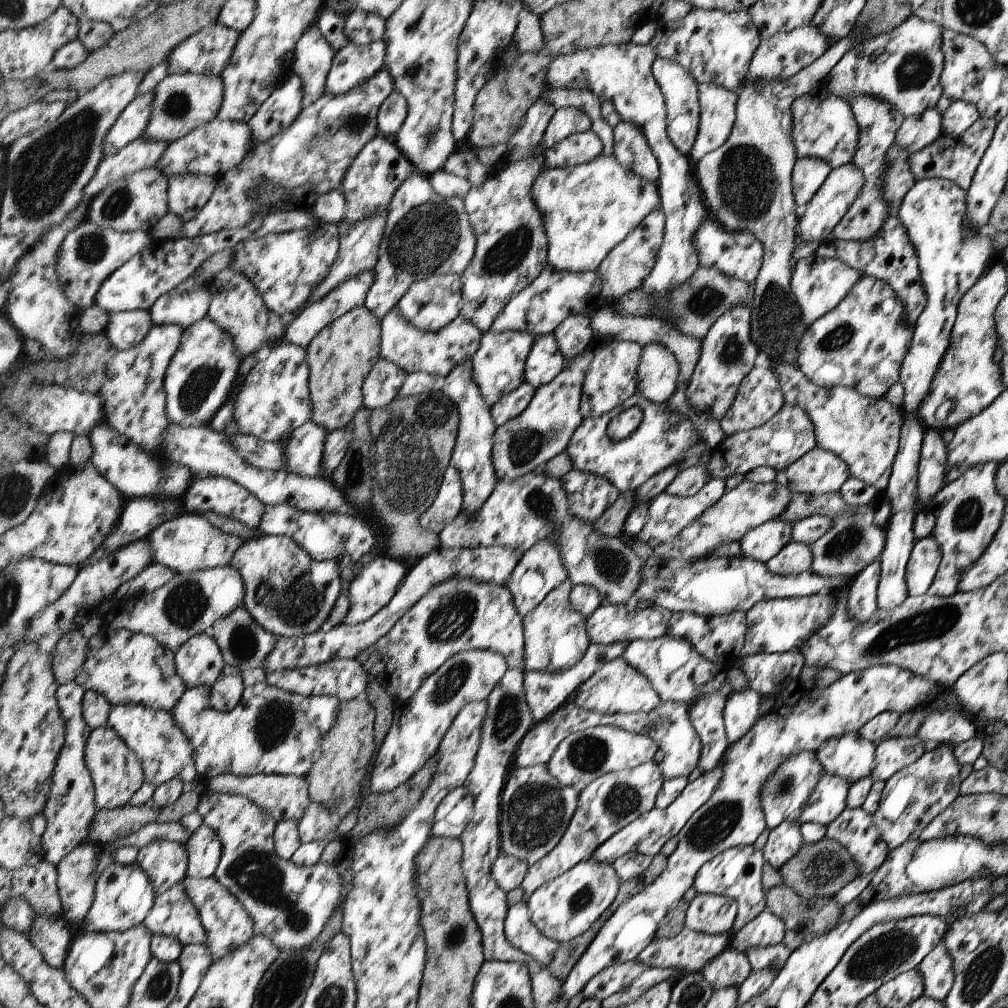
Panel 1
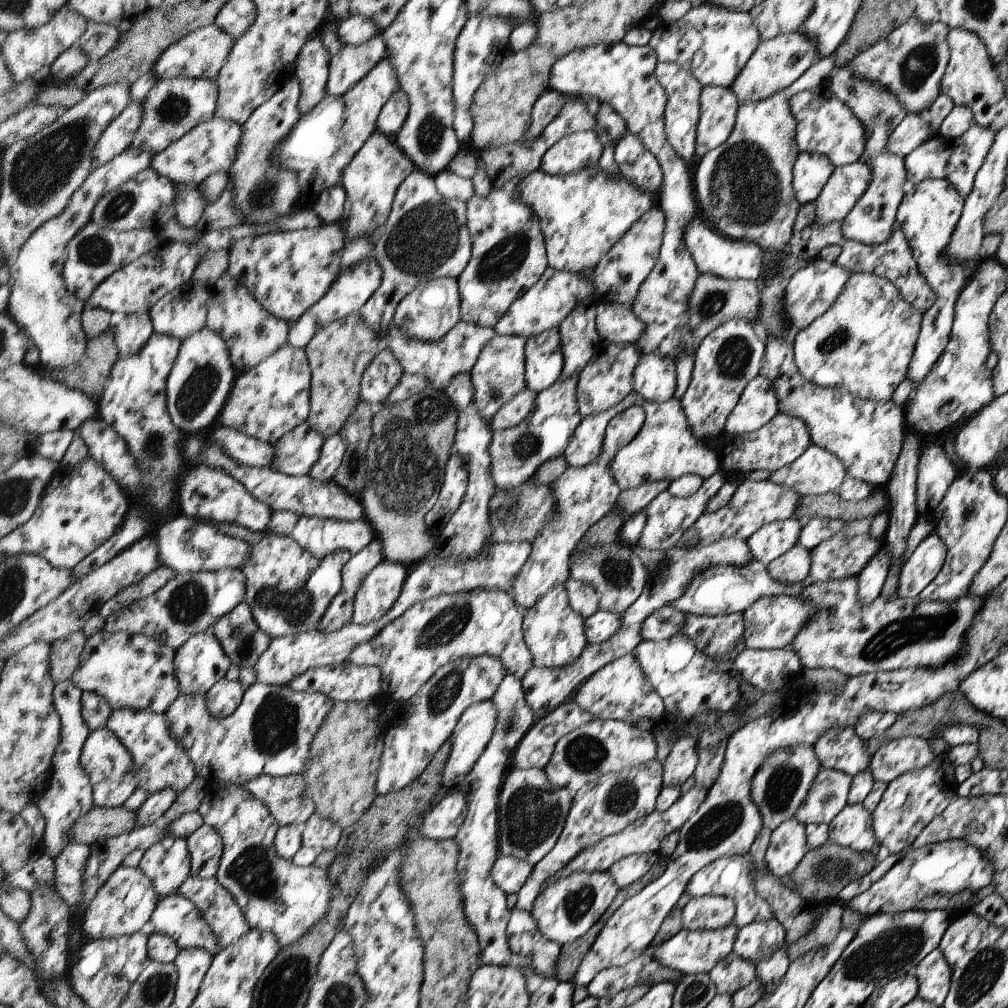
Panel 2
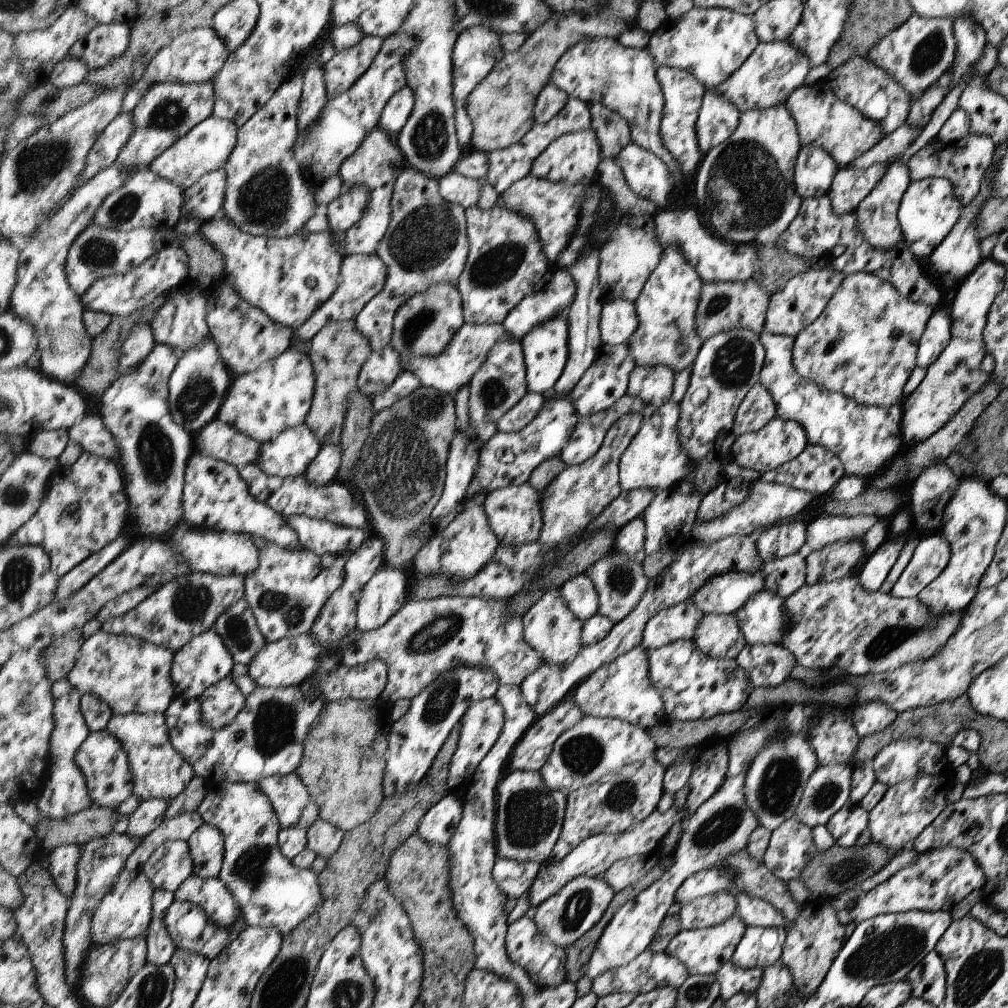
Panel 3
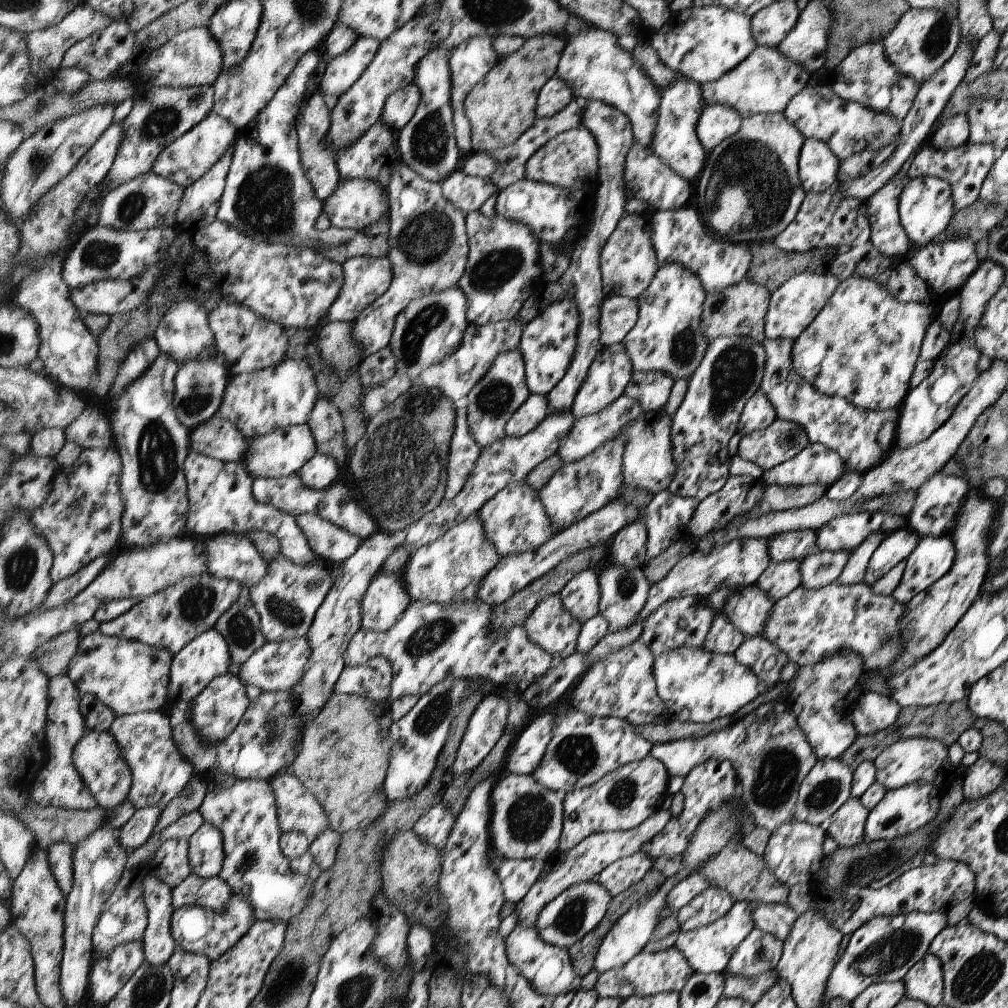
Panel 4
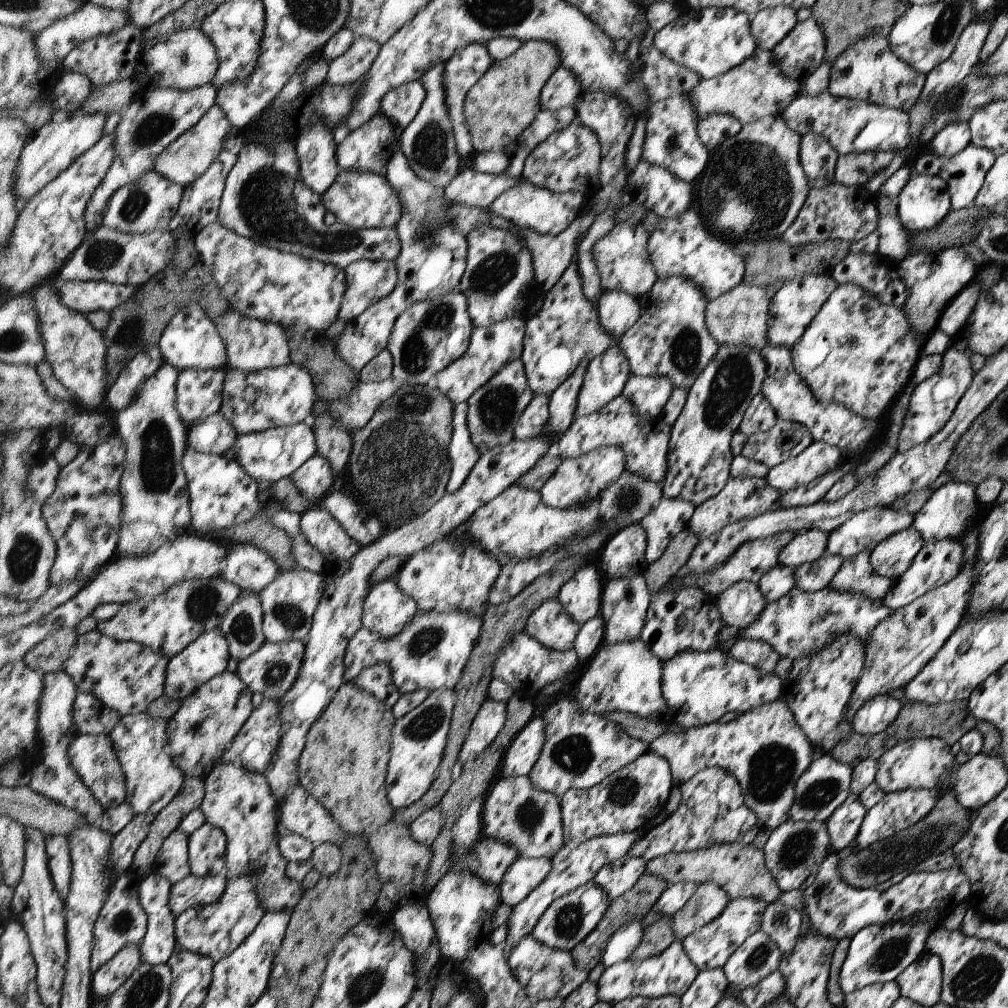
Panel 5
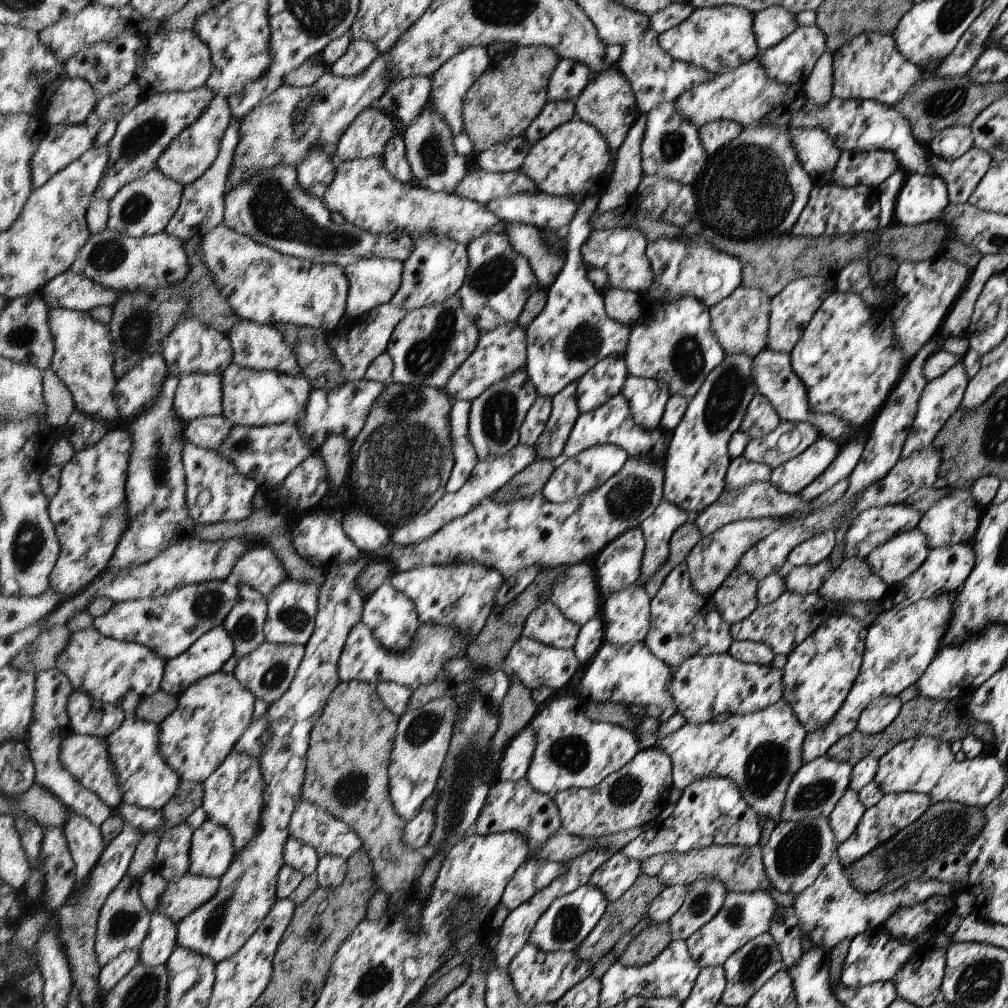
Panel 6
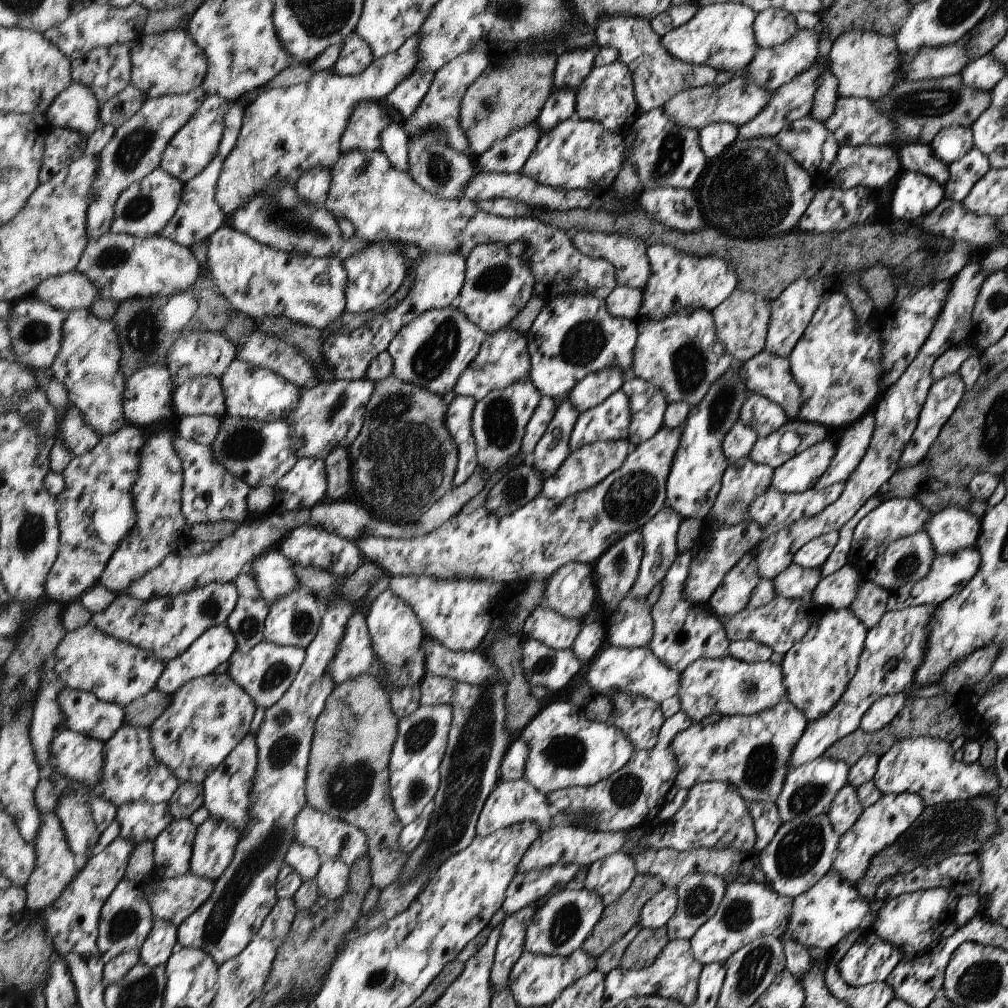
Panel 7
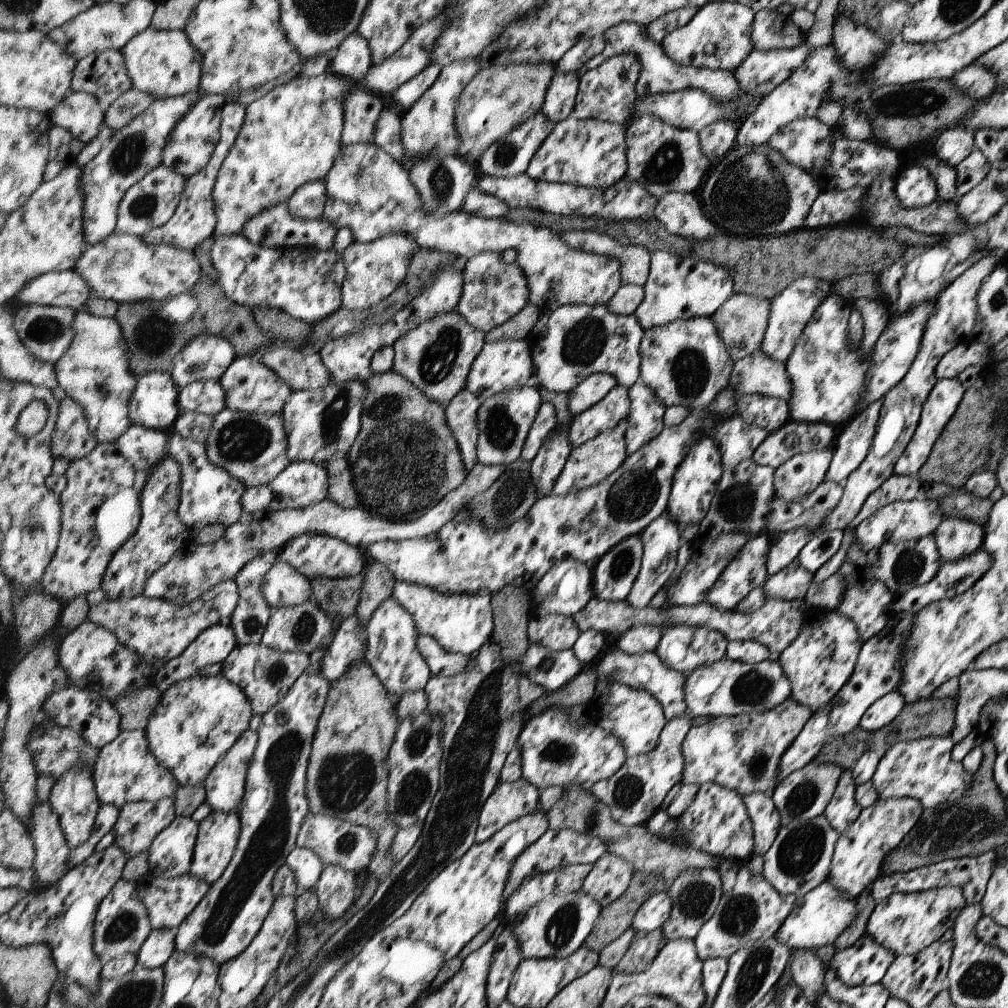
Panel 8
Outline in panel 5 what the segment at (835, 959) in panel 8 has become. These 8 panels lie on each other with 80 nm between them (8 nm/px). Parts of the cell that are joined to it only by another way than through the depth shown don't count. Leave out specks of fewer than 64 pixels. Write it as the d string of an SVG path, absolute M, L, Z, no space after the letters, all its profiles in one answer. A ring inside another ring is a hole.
M896 921L864 927L850 939L847 956L839 974L841 991L851 993L874 983L896 980L910 964L916 962L927 948L928 938L934 928L925 921Z

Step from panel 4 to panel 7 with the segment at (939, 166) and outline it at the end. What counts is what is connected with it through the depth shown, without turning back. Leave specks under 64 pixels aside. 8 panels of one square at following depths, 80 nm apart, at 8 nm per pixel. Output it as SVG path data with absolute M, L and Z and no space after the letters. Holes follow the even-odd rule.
M973 147L966 156L948 165L950 175L945 185L947 196L957 202L964 201L969 196L970 189L974 188L990 168L988 158Z

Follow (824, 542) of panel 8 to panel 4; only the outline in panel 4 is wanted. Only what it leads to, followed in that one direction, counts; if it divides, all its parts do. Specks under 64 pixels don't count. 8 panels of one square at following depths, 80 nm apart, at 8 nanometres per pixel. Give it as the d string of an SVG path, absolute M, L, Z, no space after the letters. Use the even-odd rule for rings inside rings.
M797 530L782 533L769 540L769 553L771 560L777 563L797 560L804 561L817 548L819 536L815 530Z

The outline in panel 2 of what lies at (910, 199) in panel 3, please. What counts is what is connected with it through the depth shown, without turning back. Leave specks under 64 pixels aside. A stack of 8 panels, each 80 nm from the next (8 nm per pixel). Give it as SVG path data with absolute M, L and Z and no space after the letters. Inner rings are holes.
M924 179L922 182L907 188L897 210L896 226L905 233L906 240L909 241L910 248L913 249L913 256L917 259L922 275L925 276L934 292L937 292L937 302L924 312L921 332L910 364L910 372L907 373L907 378L913 380L915 388L921 385L922 379L929 374L933 364L944 352L950 340L958 295L964 290L966 276L970 274L968 267L976 268L974 263L960 265L943 256L943 252L952 240L953 232L960 222L964 206L965 199L951 181Z

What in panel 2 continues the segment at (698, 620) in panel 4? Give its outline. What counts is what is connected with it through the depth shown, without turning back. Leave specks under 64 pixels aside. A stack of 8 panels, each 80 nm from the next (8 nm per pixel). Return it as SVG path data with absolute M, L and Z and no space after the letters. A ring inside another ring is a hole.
M668 604L645 618L640 636L644 641L658 642L683 634L686 617L681 610Z

